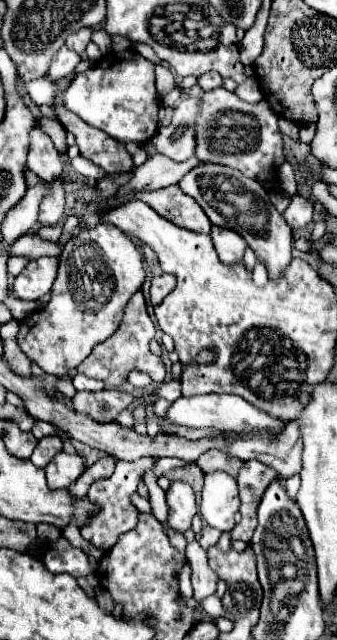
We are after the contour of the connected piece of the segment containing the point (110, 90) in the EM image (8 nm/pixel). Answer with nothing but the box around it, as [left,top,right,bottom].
[26,50,160,142]

